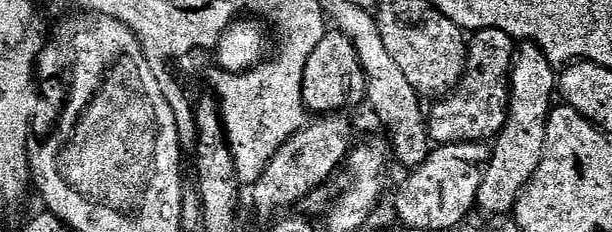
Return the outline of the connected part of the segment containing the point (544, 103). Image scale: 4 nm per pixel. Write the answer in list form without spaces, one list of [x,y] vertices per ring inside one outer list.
[[[522,42],[513,52],[513,65],[509,69],[509,112],[503,129],[492,144],[478,187],[476,206],[480,209],[482,207],[487,214],[505,215],[508,211],[510,214],[516,208],[517,198],[531,181],[543,157],[545,126],[558,87],[559,75],[554,64],[536,45]]]

